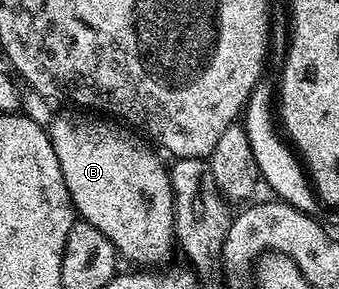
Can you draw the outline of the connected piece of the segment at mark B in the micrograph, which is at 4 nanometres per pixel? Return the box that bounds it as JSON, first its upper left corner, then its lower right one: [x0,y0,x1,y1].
[46,113,176,268]

